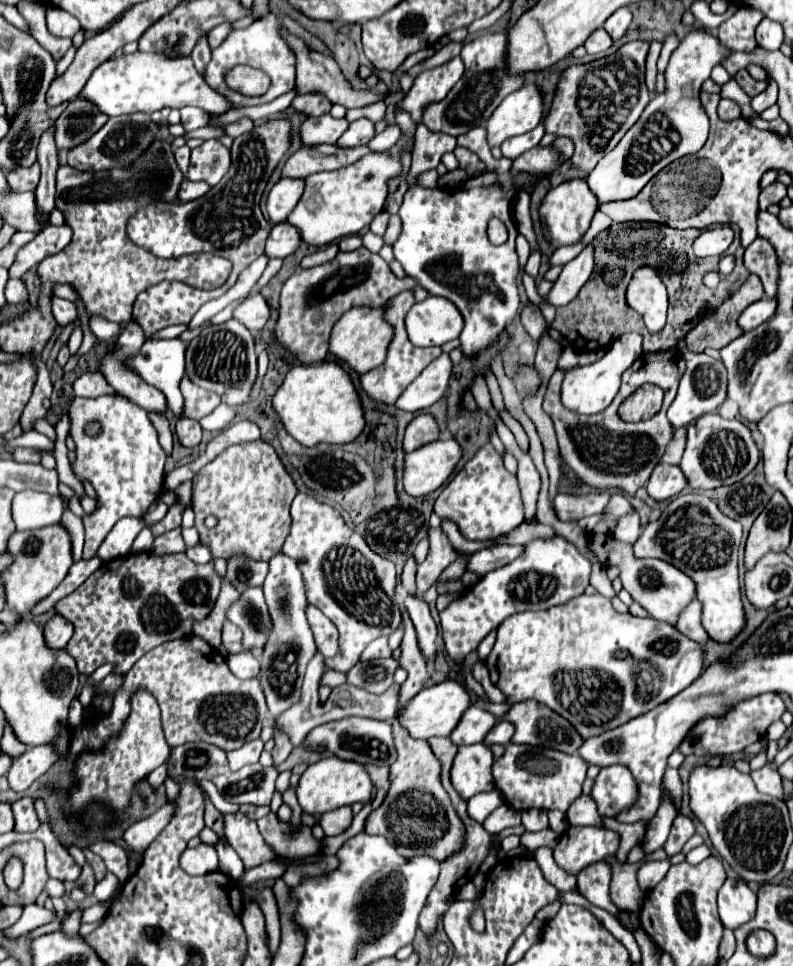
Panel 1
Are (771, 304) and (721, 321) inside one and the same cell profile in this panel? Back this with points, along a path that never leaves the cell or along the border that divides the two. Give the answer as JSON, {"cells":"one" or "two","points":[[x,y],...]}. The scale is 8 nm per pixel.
{"cells":"two","points":[[744,332],[743,329],[741,329],[741,326],[739,325],[738,318],[749,305],[752,305],[755,301],[762,299],[764,296]]}

